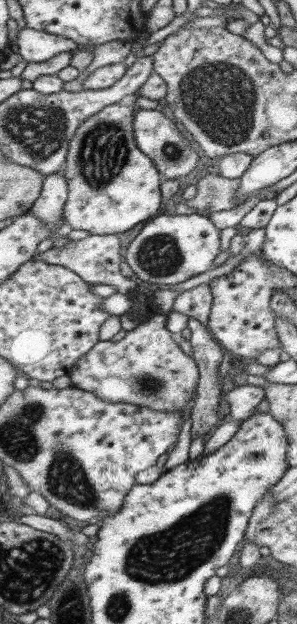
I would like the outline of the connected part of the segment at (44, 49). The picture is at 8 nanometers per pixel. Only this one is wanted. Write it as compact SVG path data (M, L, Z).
M28 26L19 29L16 44L19 54L27 63L45 62L58 54L79 48L73 39L41 32Z

